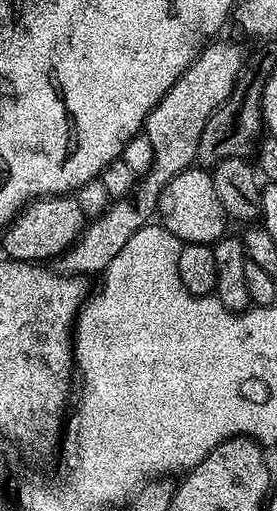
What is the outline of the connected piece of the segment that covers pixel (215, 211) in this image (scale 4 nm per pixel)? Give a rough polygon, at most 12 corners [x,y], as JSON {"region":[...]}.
{"region":[[191,168],[160,192],[160,225],[182,244],[213,244],[228,215],[213,173]]}

